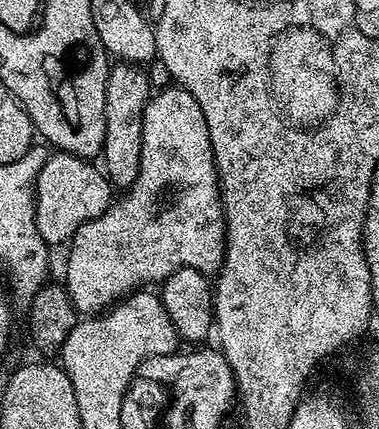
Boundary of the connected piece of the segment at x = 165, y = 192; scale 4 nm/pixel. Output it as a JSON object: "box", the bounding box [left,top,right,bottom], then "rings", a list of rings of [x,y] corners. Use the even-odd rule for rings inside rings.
{"box":[62,85,224,317],"rings":[[[171,85],[157,90],[149,98],[144,110],[144,120],[142,121],[142,161],[138,169],[138,177],[132,186],[123,192],[124,195],[115,200],[96,219],[87,219],[77,231],[72,234],[70,242],[67,244],[68,264],[64,267],[62,282],[72,298],[72,305],[81,316],[91,317],[97,313],[103,313],[109,307],[120,302],[121,299],[129,296],[134,291],[147,288],[149,285],[159,285],[163,283],[170,273],[174,273],[183,267],[198,269],[209,277],[215,276],[220,268],[224,266],[224,203],[220,200],[220,172],[216,170],[216,158],[212,152],[212,142],[210,141],[210,129],[206,129],[206,117],[202,117],[202,109],[198,109],[198,101],[190,97],[190,93],[179,85]]]}

